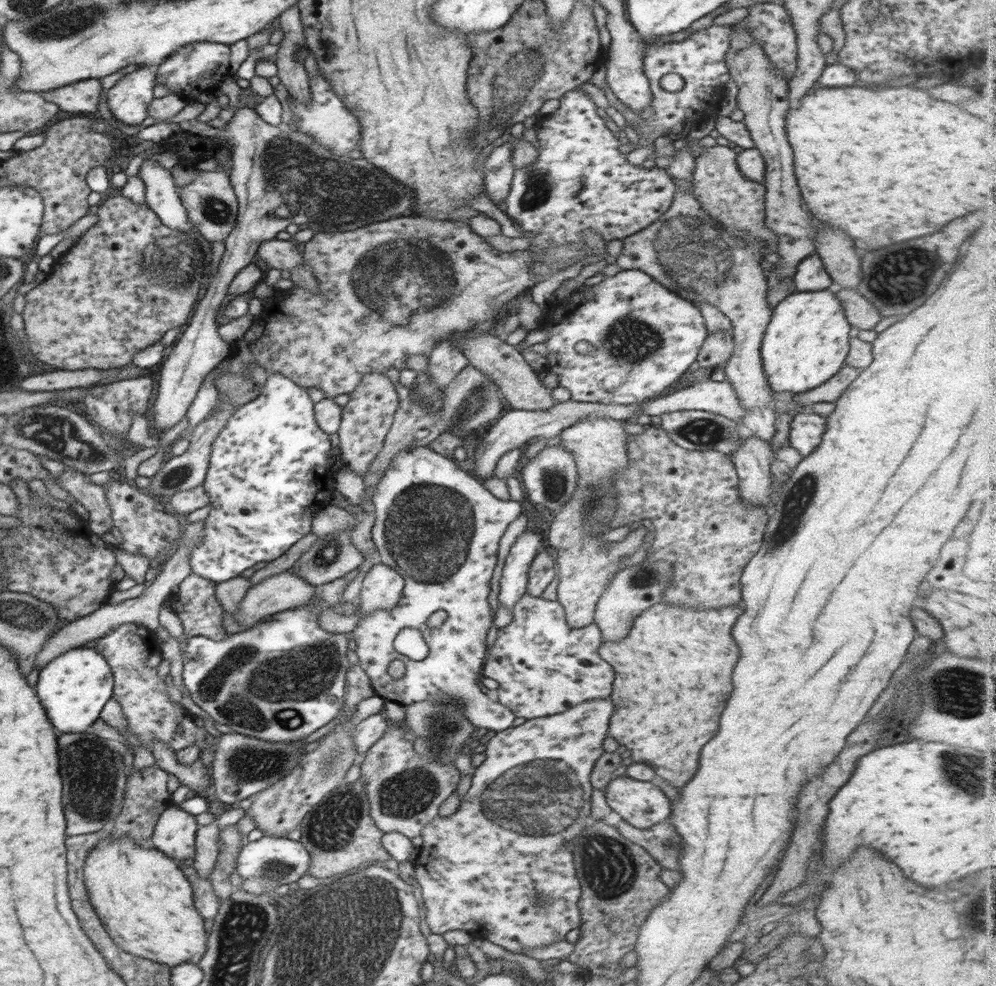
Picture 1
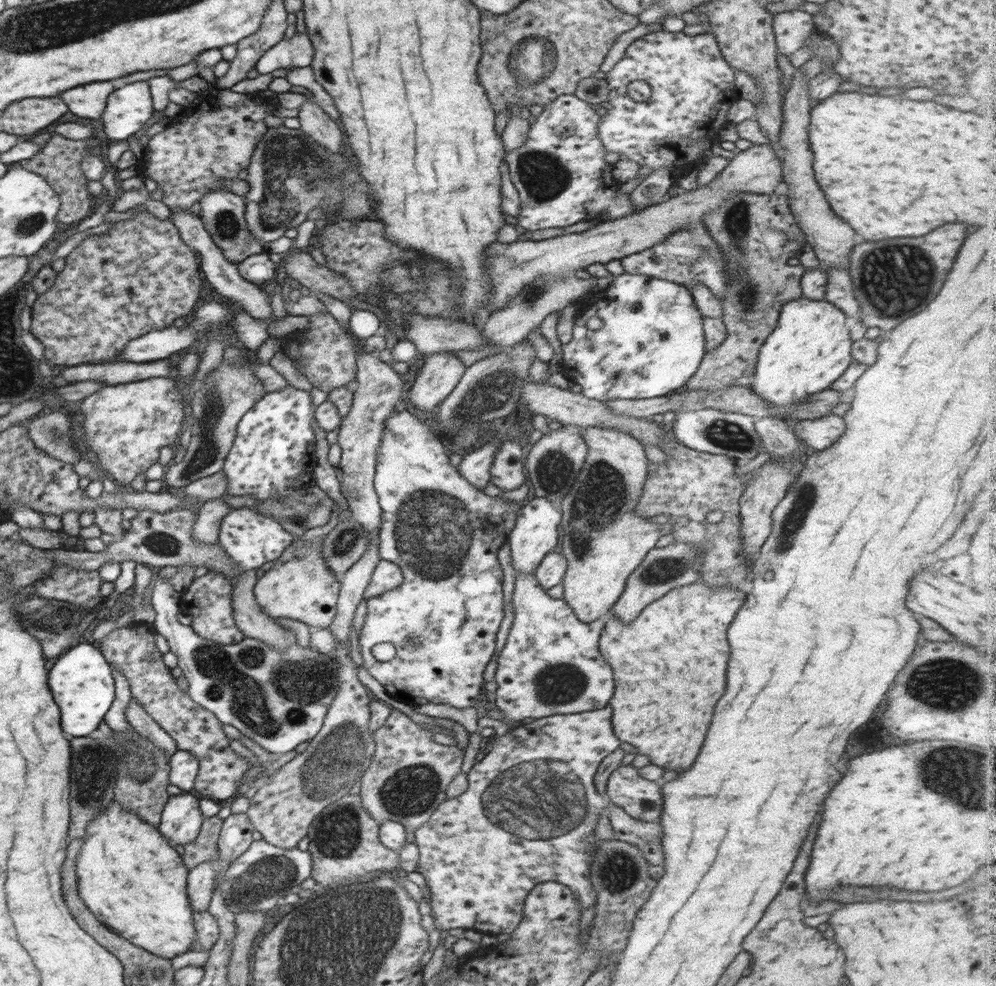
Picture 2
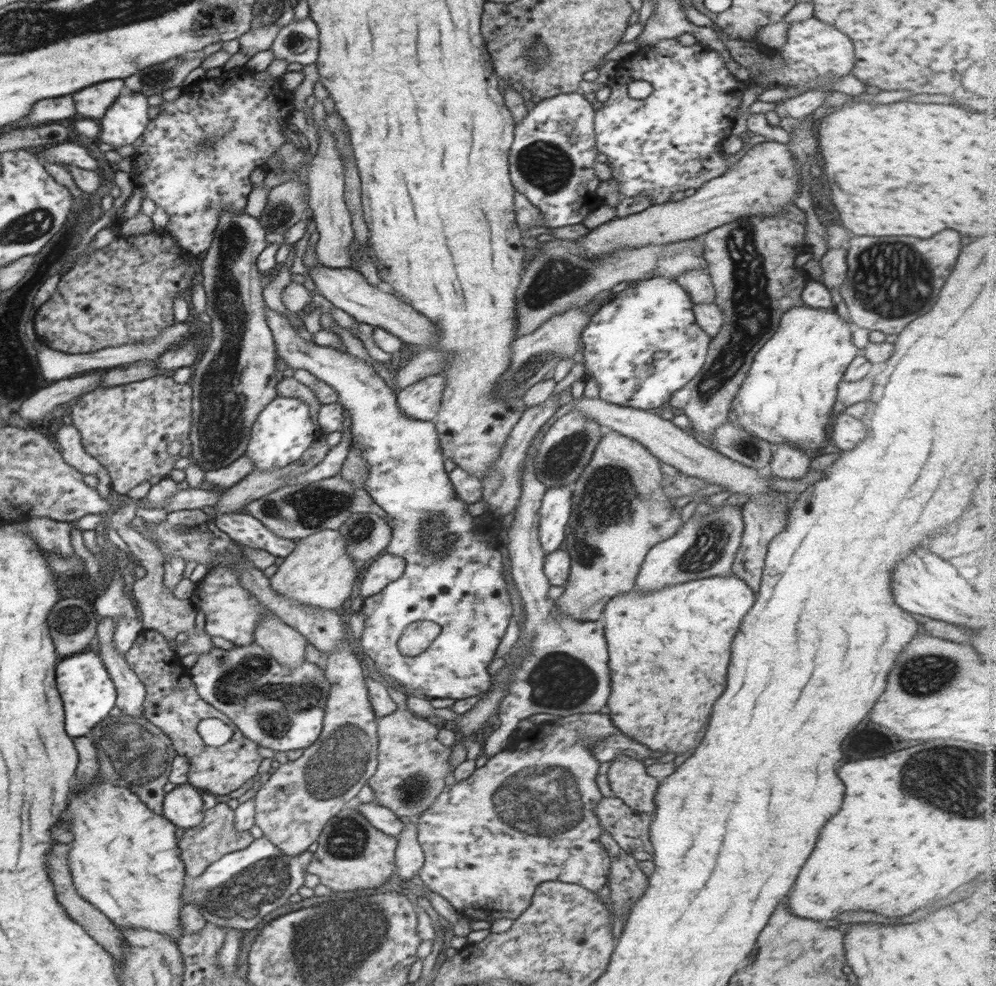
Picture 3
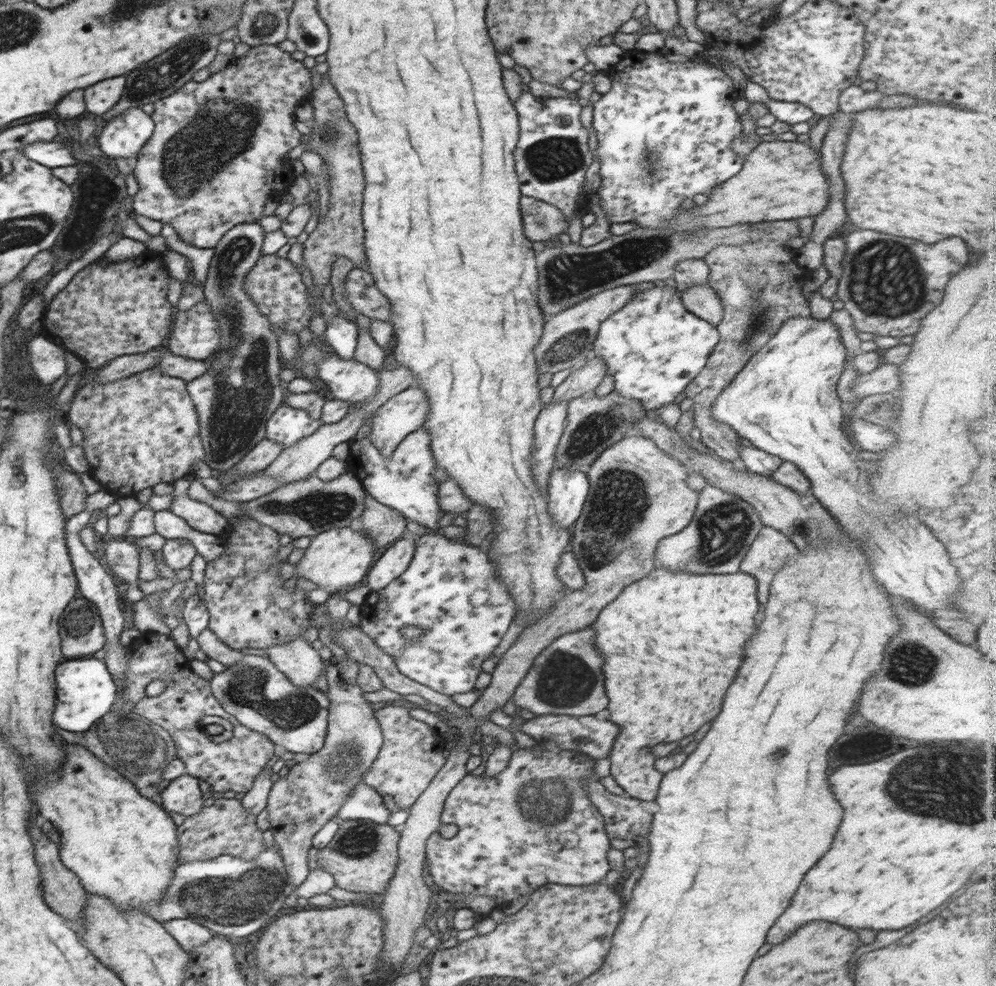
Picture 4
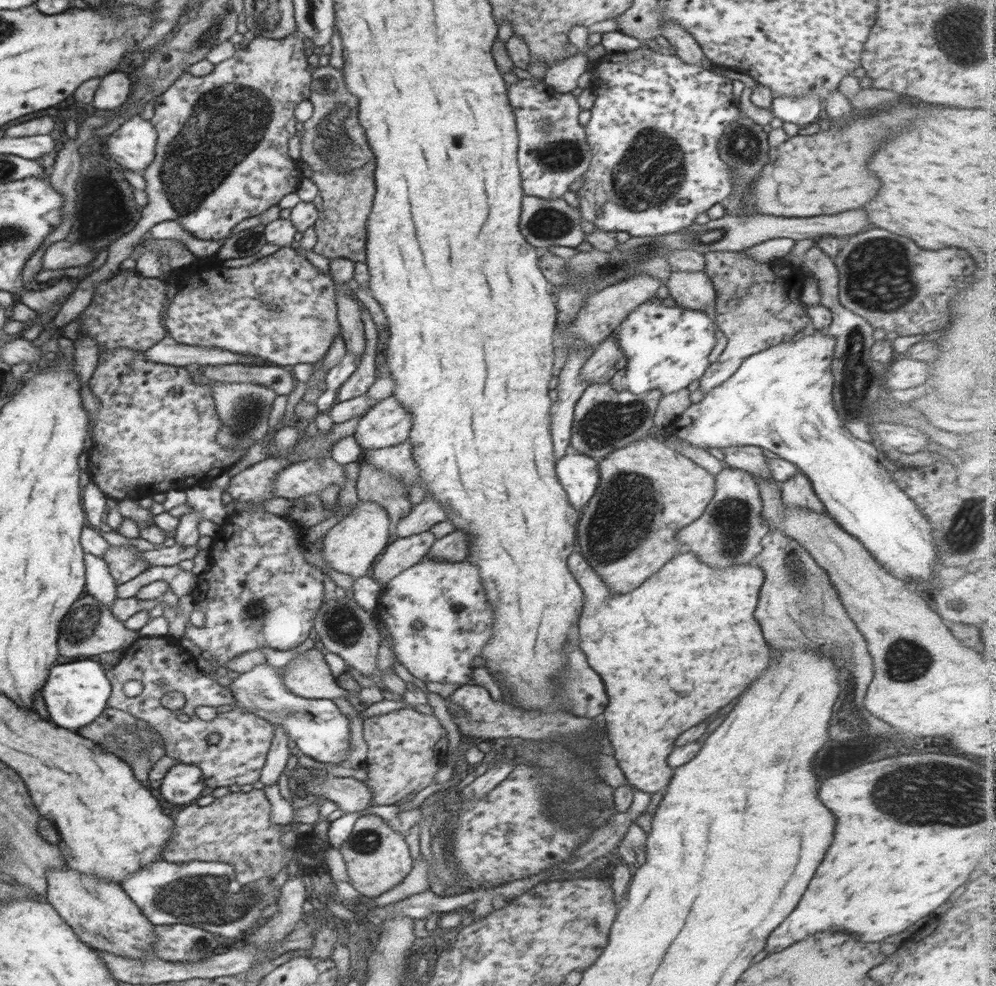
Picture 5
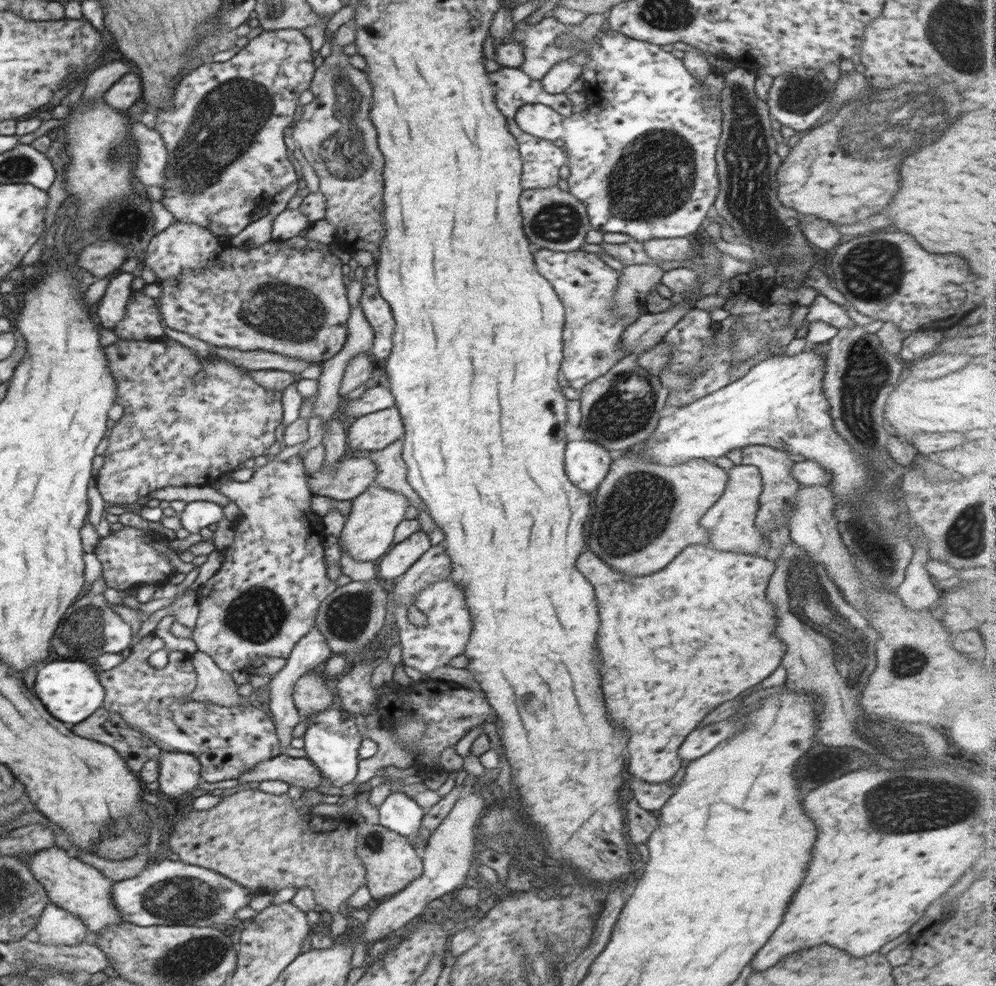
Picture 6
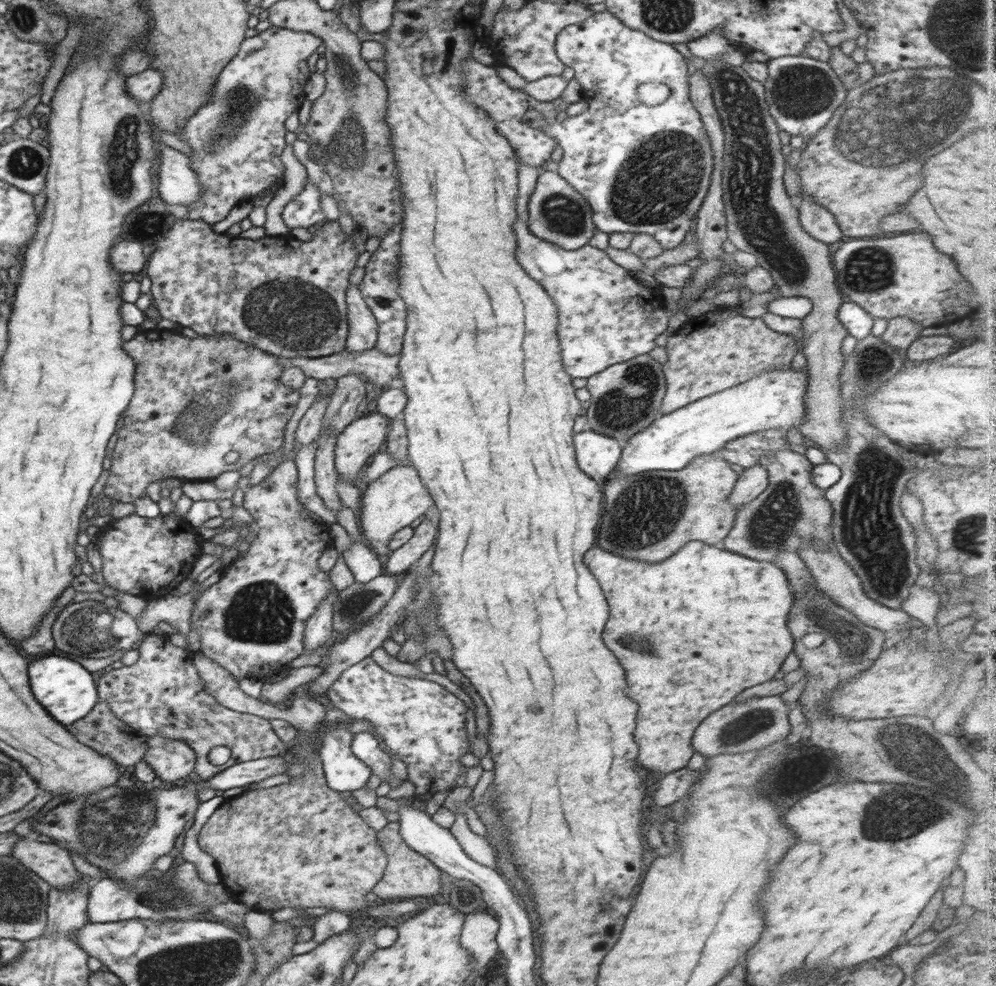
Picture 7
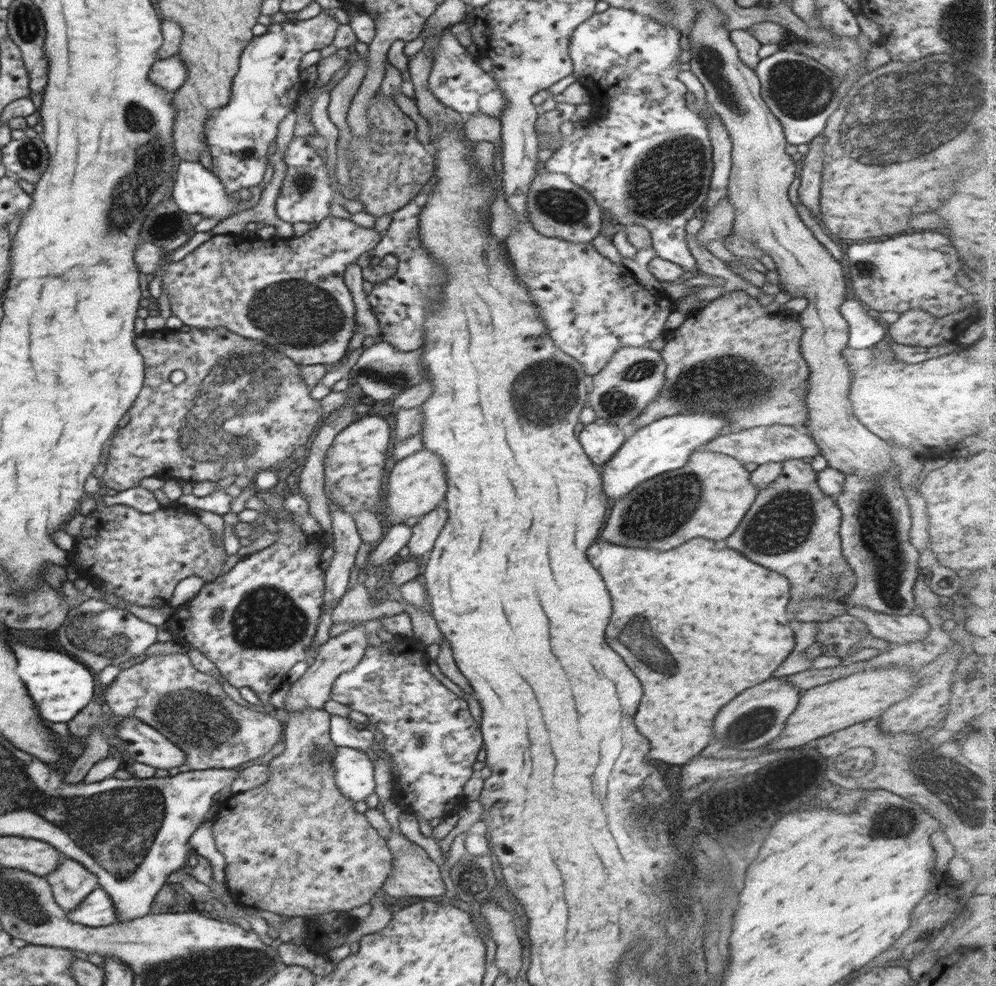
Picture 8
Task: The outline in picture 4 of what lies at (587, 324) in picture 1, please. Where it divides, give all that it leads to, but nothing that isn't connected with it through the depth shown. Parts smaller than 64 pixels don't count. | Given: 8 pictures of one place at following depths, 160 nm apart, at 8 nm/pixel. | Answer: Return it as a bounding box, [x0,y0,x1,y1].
[593,283,720,413]

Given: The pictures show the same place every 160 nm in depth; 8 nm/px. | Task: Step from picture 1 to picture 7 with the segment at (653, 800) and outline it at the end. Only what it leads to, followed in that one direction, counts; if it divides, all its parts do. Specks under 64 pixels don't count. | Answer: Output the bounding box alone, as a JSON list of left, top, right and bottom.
[584,541,794,775]

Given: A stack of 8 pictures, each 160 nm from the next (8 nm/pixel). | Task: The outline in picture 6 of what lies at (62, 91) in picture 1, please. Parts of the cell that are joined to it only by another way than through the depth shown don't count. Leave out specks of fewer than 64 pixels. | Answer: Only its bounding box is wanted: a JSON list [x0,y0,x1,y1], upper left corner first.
[103,73,144,110]

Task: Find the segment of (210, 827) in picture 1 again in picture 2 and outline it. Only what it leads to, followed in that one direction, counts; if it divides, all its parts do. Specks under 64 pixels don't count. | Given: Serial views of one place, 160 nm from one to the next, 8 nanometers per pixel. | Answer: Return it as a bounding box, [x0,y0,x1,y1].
[187,861,218,912]

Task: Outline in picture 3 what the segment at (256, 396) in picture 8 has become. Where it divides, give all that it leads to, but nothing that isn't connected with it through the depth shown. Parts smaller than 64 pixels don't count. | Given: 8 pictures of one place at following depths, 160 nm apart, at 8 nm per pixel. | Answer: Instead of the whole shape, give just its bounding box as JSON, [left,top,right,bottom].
[69,375,192,495]

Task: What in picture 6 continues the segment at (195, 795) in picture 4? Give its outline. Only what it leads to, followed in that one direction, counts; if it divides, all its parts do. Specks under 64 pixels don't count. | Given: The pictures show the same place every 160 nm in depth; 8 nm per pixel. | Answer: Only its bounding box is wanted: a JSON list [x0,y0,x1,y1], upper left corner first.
[158,750,202,798]

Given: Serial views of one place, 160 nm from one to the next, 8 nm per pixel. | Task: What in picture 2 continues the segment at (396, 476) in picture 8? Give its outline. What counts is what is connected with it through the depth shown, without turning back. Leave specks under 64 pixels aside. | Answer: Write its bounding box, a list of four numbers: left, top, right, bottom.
[253,536,341,629]

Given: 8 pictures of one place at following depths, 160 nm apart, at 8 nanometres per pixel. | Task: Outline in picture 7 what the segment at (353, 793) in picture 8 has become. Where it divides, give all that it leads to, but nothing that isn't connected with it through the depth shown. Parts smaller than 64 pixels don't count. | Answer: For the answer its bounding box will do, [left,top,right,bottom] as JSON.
[317,723,372,792]

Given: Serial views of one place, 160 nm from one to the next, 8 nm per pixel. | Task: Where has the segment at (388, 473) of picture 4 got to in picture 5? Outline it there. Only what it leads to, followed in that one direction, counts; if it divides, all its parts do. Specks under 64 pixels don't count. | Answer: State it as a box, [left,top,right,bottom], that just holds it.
[361,441,420,492]

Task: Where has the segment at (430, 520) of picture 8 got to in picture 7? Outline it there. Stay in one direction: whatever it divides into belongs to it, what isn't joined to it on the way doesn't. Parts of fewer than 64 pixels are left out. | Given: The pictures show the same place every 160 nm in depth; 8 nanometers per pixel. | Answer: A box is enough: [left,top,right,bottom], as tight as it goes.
[386,517,439,574]

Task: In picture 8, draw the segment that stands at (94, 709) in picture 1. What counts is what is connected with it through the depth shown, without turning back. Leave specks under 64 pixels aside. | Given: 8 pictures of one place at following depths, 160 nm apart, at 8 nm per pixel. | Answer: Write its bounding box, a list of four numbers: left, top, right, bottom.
[12,644,94,722]

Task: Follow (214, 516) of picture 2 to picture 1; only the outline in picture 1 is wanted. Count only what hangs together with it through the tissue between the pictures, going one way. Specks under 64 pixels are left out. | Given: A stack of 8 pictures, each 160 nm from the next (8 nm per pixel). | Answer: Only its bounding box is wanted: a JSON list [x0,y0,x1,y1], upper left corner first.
[34,521,204,666]

